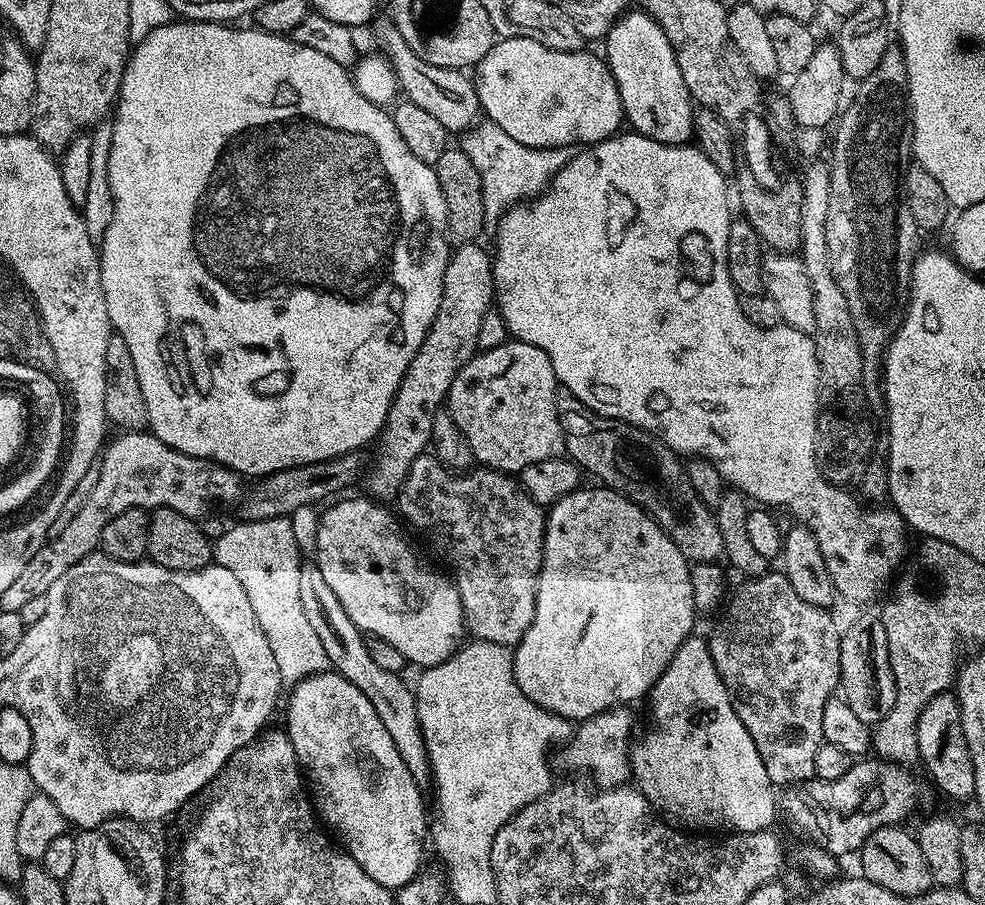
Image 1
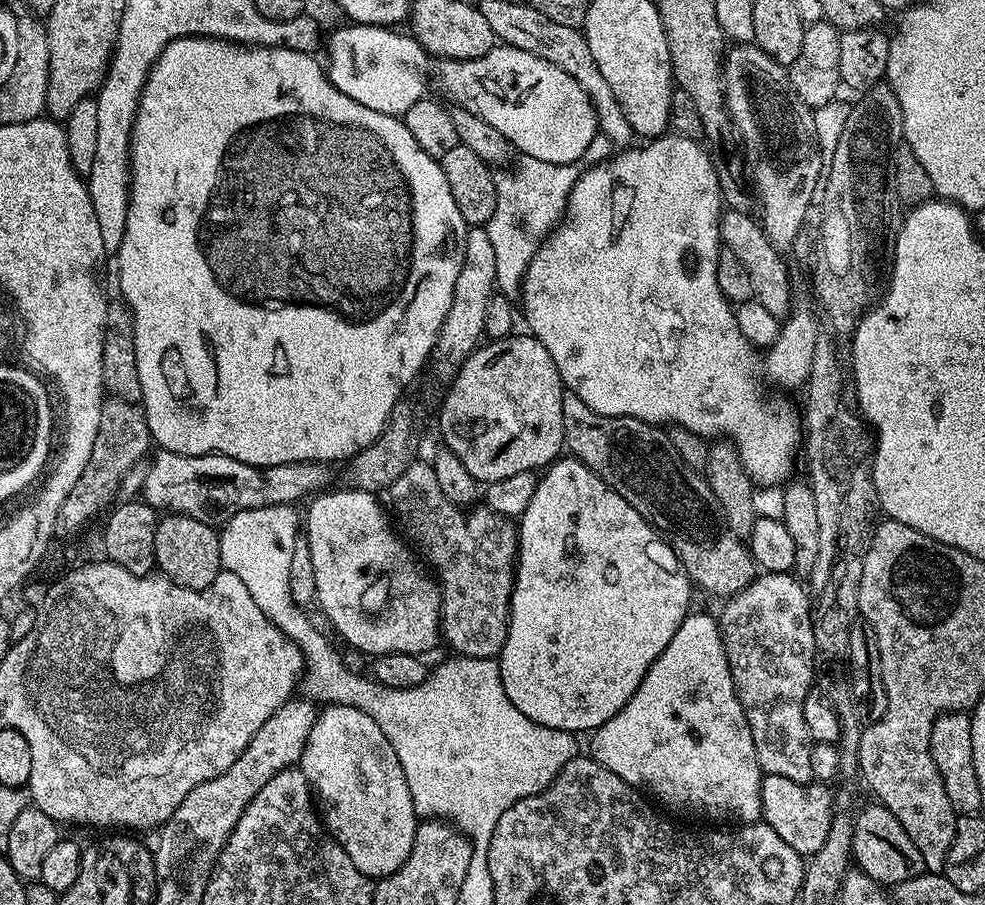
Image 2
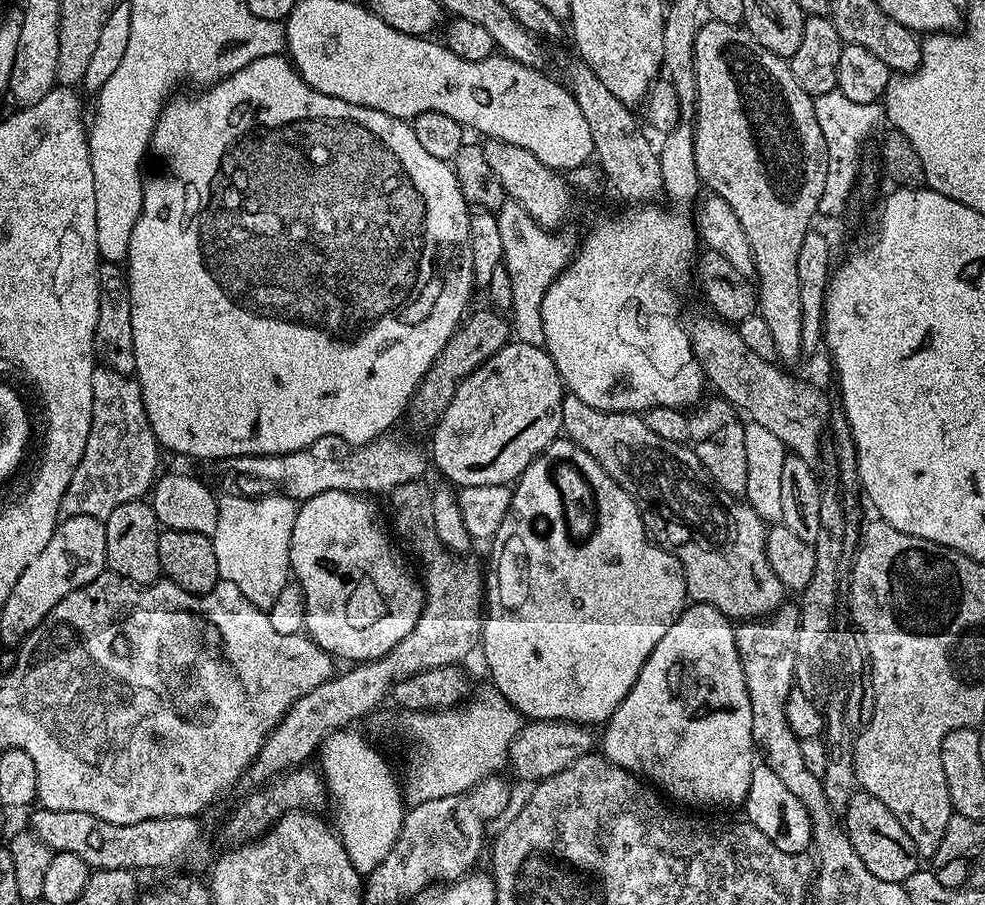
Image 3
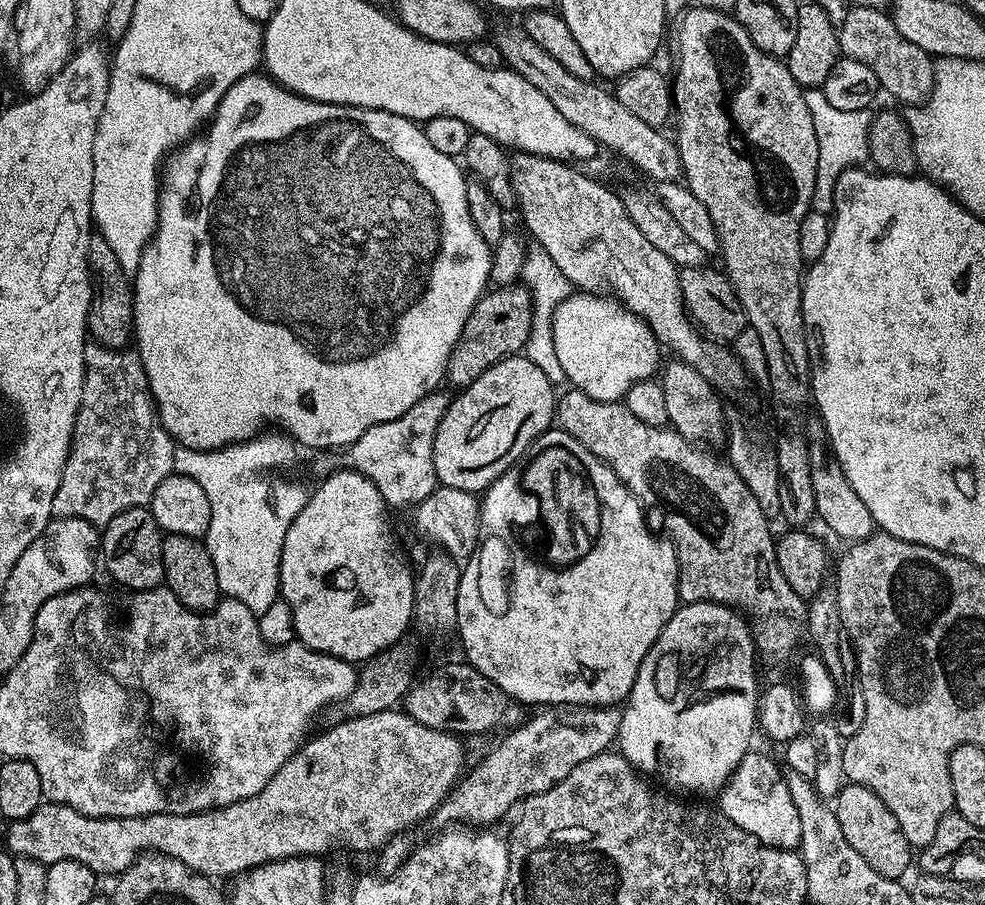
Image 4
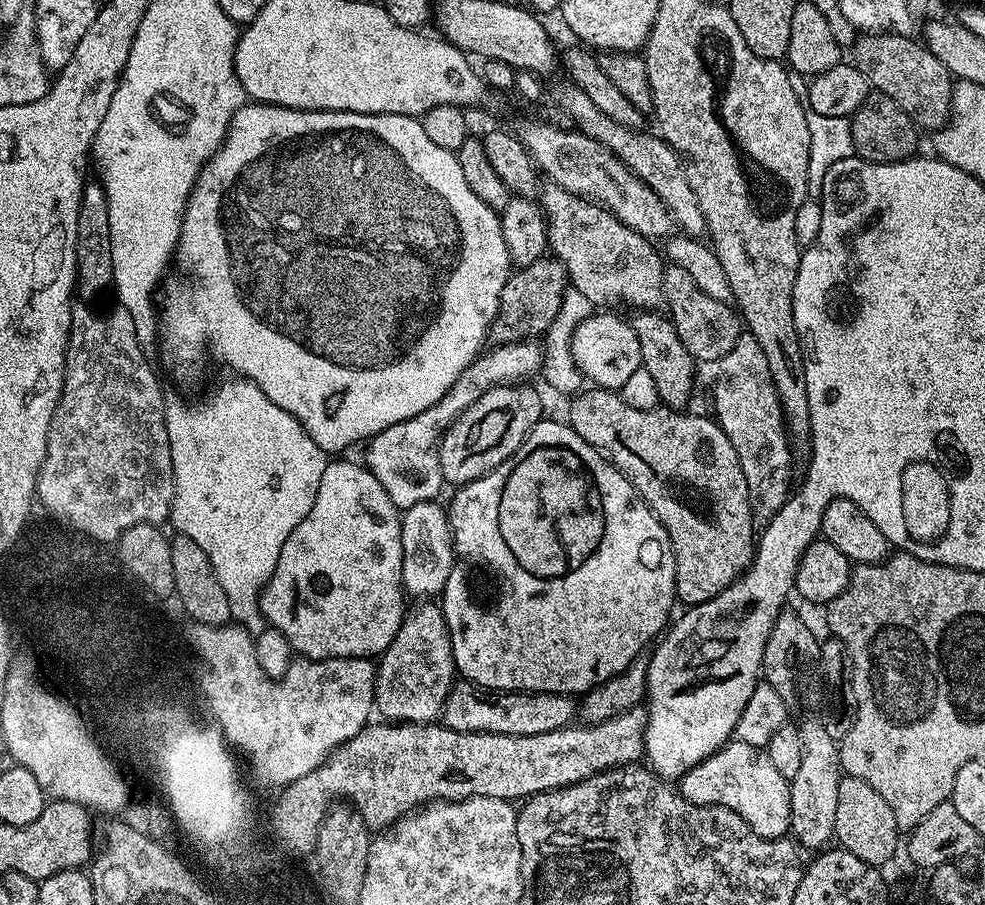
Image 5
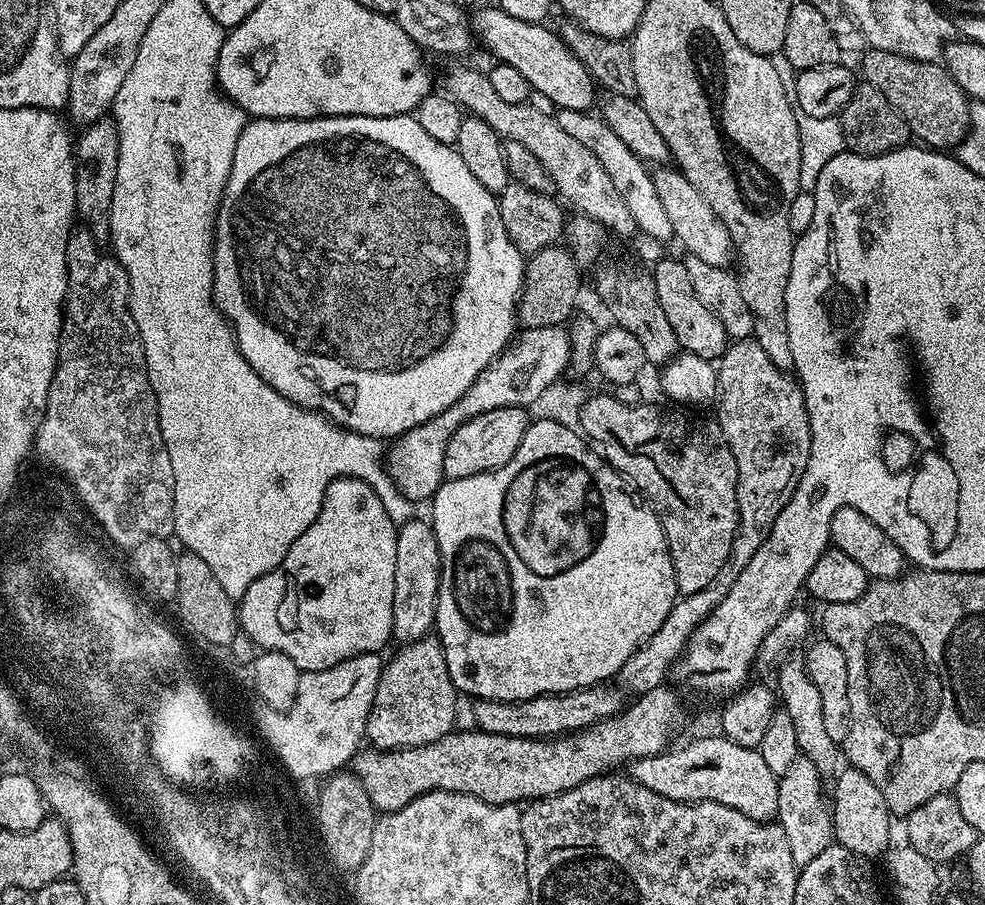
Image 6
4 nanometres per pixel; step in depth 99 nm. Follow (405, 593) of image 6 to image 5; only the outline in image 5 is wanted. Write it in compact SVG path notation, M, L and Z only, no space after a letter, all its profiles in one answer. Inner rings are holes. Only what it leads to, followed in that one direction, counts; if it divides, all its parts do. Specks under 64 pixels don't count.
M427 500L426 502L418 502L418 506L410 506L409 508L403 509L402 515L400 517L400 529L402 530L402 582L404 583L405 593L409 597L418 596L414 598L432 598L441 591L442 584L441 581L445 579L446 569L449 567L450 561L454 556L454 545L452 542L452 528L448 525L448 514L443 507L439 508L439 503Z

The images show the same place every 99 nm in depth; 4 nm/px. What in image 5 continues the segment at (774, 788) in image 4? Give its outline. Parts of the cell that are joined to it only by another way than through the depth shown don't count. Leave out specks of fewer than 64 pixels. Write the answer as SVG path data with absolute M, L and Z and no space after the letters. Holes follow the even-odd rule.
M733 739L700 764L689 768L688 773L678 780L678 791L682 798L695 804L716 804L720 808L738 814L738 818L742 818L746 826L750 826L750 830L754 830L754 834L762 838L779 840L787 837L792 827L789 783L789 780L782 778L782 774L778 774L778 769L774 767L774 762L770 762L765 749L746 746L746 742Z

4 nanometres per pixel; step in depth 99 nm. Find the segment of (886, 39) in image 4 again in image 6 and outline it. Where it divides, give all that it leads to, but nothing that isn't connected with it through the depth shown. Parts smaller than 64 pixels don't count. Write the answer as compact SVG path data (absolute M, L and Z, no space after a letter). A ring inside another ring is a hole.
M877 48L865 51L863 83L882 90L886 98L906 118L908 131L933 150L952 150L968 135L969 97L952 81L943 63L915 60L900 53Z

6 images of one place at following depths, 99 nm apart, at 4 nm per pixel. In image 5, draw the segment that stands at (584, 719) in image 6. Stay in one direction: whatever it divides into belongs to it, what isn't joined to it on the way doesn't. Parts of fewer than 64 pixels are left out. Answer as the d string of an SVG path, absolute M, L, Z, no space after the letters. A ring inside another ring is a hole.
M457 679L445 698L442 713L444 727L459 732L489 732L529 736L546 734L550 730L569 727L571 716L578 712L578 704L571 695L562 692L502 692L479 688L469 680Z

